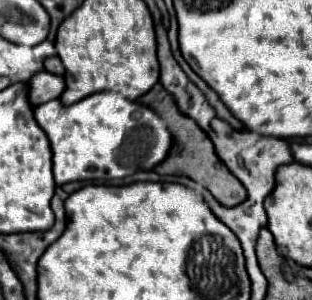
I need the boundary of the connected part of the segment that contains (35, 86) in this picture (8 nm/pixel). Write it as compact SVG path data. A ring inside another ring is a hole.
M40 71L30 81L30 103L38 107L46 101L58 99L64 93L64 89L66 89L64 77L48 73L48 71Z

